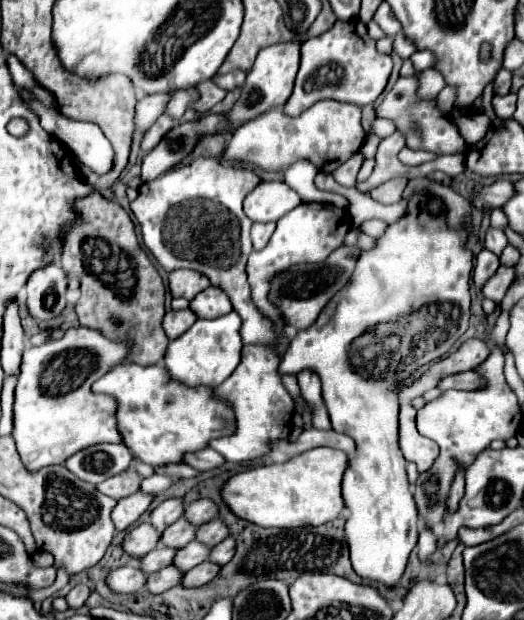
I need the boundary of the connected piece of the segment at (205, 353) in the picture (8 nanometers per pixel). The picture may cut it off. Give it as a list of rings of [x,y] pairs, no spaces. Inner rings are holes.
[[[235,312],[213,320],[197,320],[185,334],[169,342],[165,352],[165,370],[169,370],[169,376],[177,378],[177,382],[183,382],[185,386],[217,388],[239,364],[243,348],[239,328],[241,318]]]

